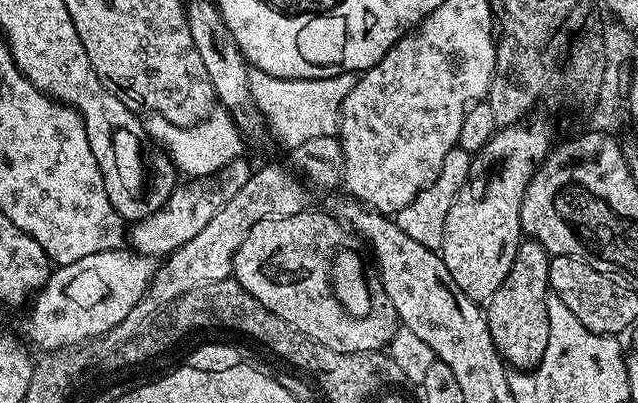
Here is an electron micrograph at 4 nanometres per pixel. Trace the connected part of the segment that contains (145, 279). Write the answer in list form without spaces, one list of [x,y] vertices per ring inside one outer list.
[[[110,249],[97,255],[85,255],[85,259],[77,259],[77,263],[60,265],[30,302],[26,310],[27,318],[23,321],[23,333],[37,348],[43,349],[39,351],[58,351],[90,343],[93,338],[105,335],[113,327],[117,327],[121,319],[125,319],[125,315],[129,315],[133,307],[137,307],[139,300],[151,288],[156,268],[156,258],[144,257],[141,253],[123,249]]]

